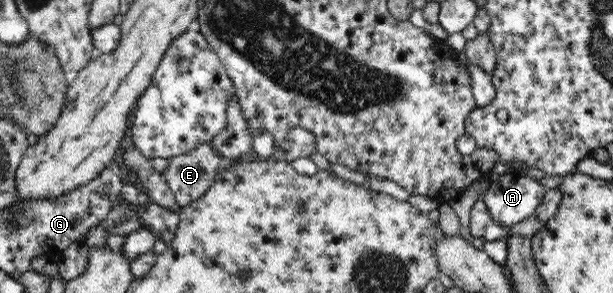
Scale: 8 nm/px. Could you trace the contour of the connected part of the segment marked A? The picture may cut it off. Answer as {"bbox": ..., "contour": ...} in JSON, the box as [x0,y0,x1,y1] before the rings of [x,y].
{"bbox":[482,170,545,228],"contour":[[[513,170],[495,177],[482,198],[493,221],[511,228],[535,215],[545,191],[539,181]]]}

